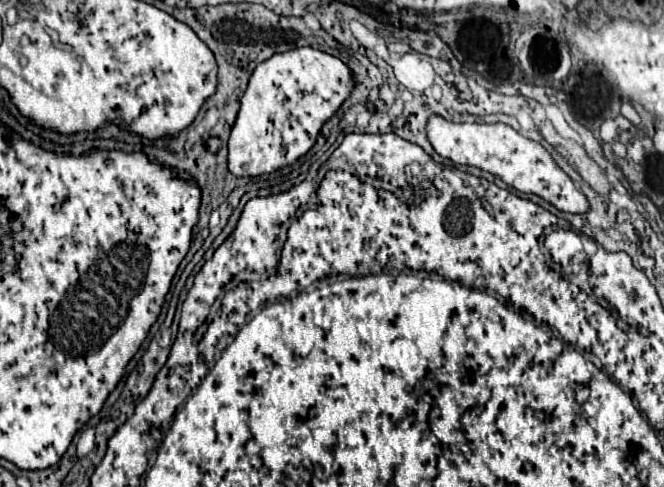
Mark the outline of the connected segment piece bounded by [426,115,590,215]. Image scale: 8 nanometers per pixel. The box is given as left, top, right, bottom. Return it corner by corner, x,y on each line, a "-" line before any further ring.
440,115
428,119
426,135
438,155
448,157
458,165
472,165
492,175
498,175
506,185
516,187
520,193
534,193
550,201
556,209
566,213
588,213
590,203
574,181
556,165
552,155
536,141
526,139
510,125
504,123
454,123

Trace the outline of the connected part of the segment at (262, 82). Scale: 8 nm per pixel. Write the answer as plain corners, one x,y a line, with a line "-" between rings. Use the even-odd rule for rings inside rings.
312,47
292,49
260,63
244,91
240,113
228,139
228,169
236,177
256,177
306,155
322,125
350,95
352,85
348,65

